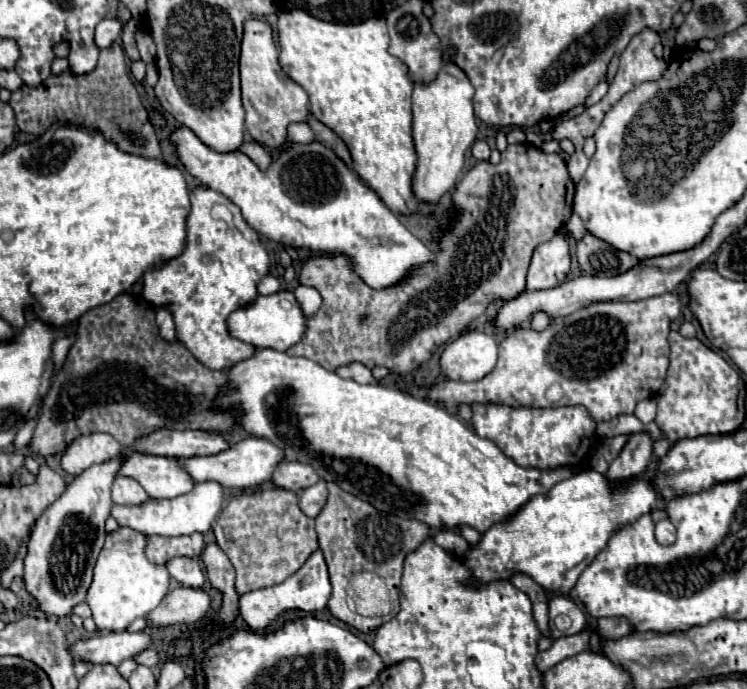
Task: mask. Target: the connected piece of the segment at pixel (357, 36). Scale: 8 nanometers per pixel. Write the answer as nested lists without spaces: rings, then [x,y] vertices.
[[[302,9],[278,13],[280,31],[280,65],[310,97],[312,115],[326,127],[336,131],[348,145],[354,171],[380,195],[380,199],[402,215],[418,211],[422,201],[412,191],[412,179],[416,171],[416,149],[412,139],[412,79],[406,63],[388,53],[388,31],[384,17],[368,19],[356,25],[326,23]]]

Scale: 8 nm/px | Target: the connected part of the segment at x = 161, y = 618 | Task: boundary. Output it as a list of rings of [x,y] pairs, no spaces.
[[[178,587],[170,591],[162,603],[148,615],[154,627],[174,625],[174,623],[196,623],[212,607],[212,597],[204,589]]]

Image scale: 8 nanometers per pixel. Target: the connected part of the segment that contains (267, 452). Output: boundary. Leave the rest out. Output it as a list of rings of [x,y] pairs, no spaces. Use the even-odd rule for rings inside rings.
[[[246,437],[216,455],[182,459],[186,471],[192,475],[194,481],[218,481],[224,487],[238,487],[238,489],[248,489],[268,483],[282,461],[284,461],[284,449],[276,447],[272,441],[262,437]]]

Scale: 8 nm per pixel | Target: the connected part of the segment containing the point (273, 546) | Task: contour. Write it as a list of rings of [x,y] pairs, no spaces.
[[[280,487],[234,497],[220,513],[214,535],[236,569],[238,595],[282,583],[318,549],[314,519],[300,511],[294,491]]]

